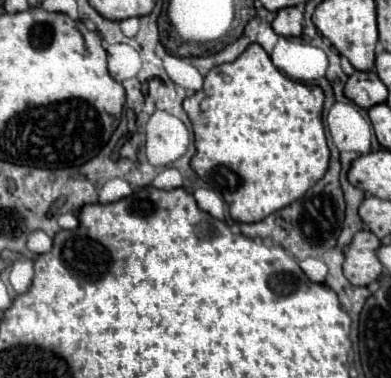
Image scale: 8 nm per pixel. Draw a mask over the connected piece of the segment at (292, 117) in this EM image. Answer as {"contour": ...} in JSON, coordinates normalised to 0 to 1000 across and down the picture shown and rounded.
{"contour":[[[660,114],[634,124],[604,161],[542,177],[537,193],[527,198],[527,209],[522,209],[522,230],[471,267],[471,294],[481,299],[486,325],[496,336],[496,378],[501,378],[501,410],[491,415],[491,447],[506,458],[512,474],[522,474],[552,511],[563,511],[573,521],[573,532],[588,548],[588,574],[598,585],[614,585],[614,590],[670,585],[691,563],[716,558],[721,548],[767,526],[808,479],[818,479],[829,468],[829,458],[839,447],[839,426],[844,426],[844,394],[834,384],[834,357],[829,357],[829,331],[824,331],[824,278],[829,278],[829,246],[813,225],[777,225],[767,214],[731,204],[721,188],[711,188],[701,177],[696,156],[685,151],[685,140]]]}

